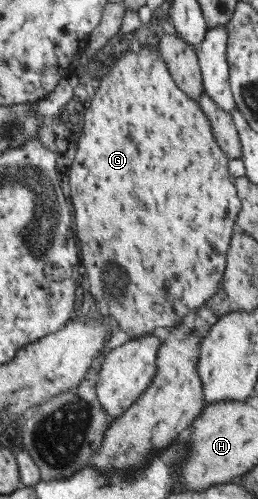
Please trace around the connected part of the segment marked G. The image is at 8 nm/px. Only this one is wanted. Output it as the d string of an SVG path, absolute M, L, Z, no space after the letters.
M142 45L140 47L140 51L138 53L133 51L128 51L125 49L123 55L116 58L116 62L112 63L112 67L110 67L110 71L104 78L99 79L100 88L98 88L98 92L96 92L96 96L94 96L94 100L90 102L90 106L86 109L86 118L84 118L84 128L82 129L82 136L79 138L79 142L77 144L77 151L75 154L75 158L73 159L72 168L70 168L70 200L73 208L73 216L74 216L74 224L76 225L76 236L78 236L78 240L80 241L80 248L82 250L82 258L81 264L84 266L87 276L84 278L84 283L86 287L86 292L90 293L96 302L104 301L108 304L108 318L114 319L116 321L116 326L128 334L133 334L132 338L140 338L146 334L151 334L155 328L168 328L168 326L176 327L181 324L182 320L188 312L197 311L198 307L204 305L204 303L208 302L208 300L212 299L212 296L216 294L217 290L222 286L221 281L223 280L223 274L226 268L227 261L227 252L231 243L231 238L234 232L234 223L237 220L238 213L240 212L241 202L240 198L238 198L235 184L233 183L232 176L228 172L228 157L226 157L226 153L222 151L222 148L216 144L216 140L214 140L214 134L212 133L212 125L210 124L210 119L206 116L206 113L202 111L202 107L199 105L199 101L192 100L188 98L188 95L184 93L184 91L178 88L178 85L174 82L172 75L170 75L170 71L168 71L168 67L164 61L160 61L160 56L156 53L156 51L151 50L150 46Z

